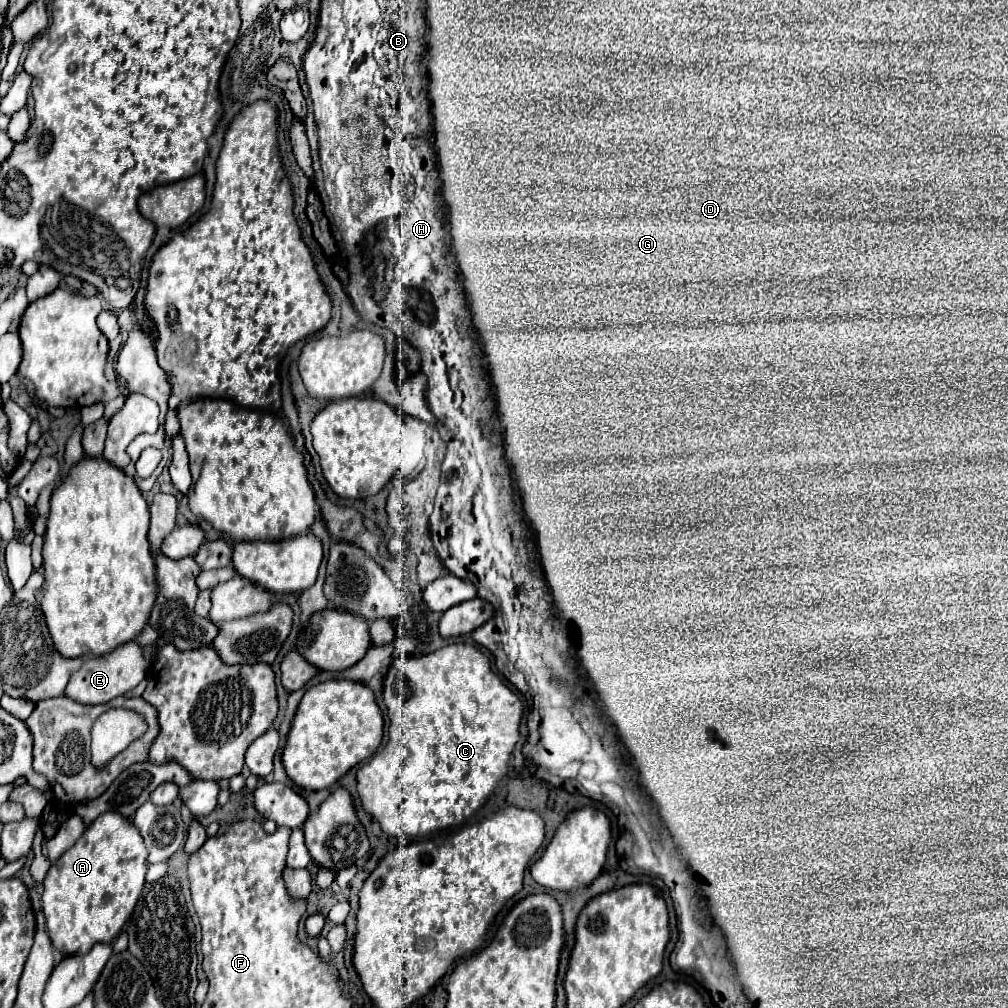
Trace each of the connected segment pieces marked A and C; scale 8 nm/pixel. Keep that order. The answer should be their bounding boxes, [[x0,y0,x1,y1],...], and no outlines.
[[42,812,148,956],[356,644,522,836]]

